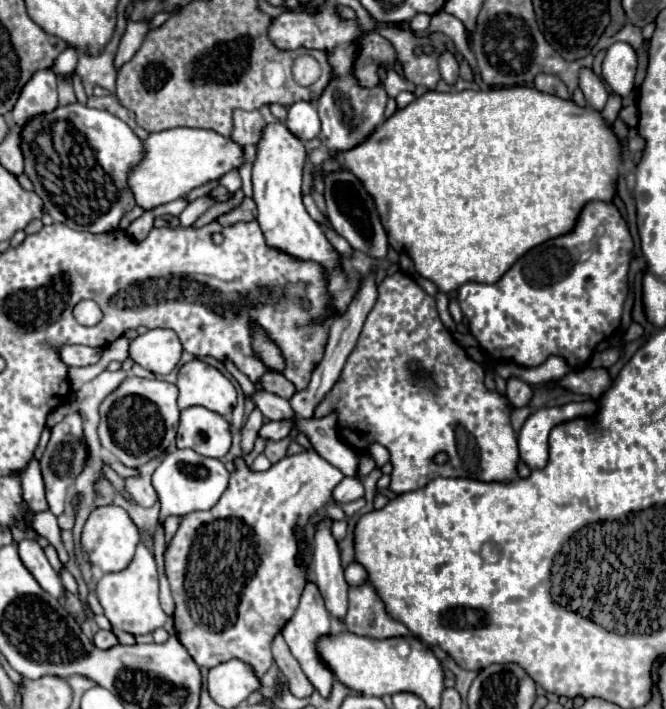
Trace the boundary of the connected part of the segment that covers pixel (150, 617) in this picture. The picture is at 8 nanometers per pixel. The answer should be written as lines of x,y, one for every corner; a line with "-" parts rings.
138,543
134,559
124,571
102,575
102,579
96,585
96,595
104,609
104,615
108,617
114,629
120,629
132,635
144,635
144,633
152,633
154,629
166,623
166,613
158,603
156,561
152,551
144,543

